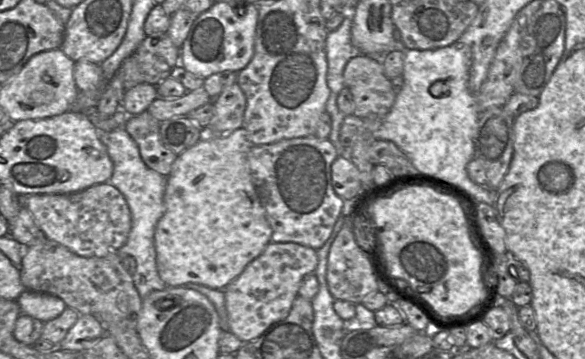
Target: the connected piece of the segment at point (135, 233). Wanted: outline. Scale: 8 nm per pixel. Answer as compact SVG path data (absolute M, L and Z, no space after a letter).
M124 128L113 131L99 131L100 140L106 146L113 161L113 174L108 181L124 196L131 213L131 229L126 243L118 250L121 259L130 255L136 261L133 283L139 296L144 298L154 290L164 290L168 286L158 274L154 233L157 223L165 212L164 193L167 176L150 169L143 162L139 148Z

